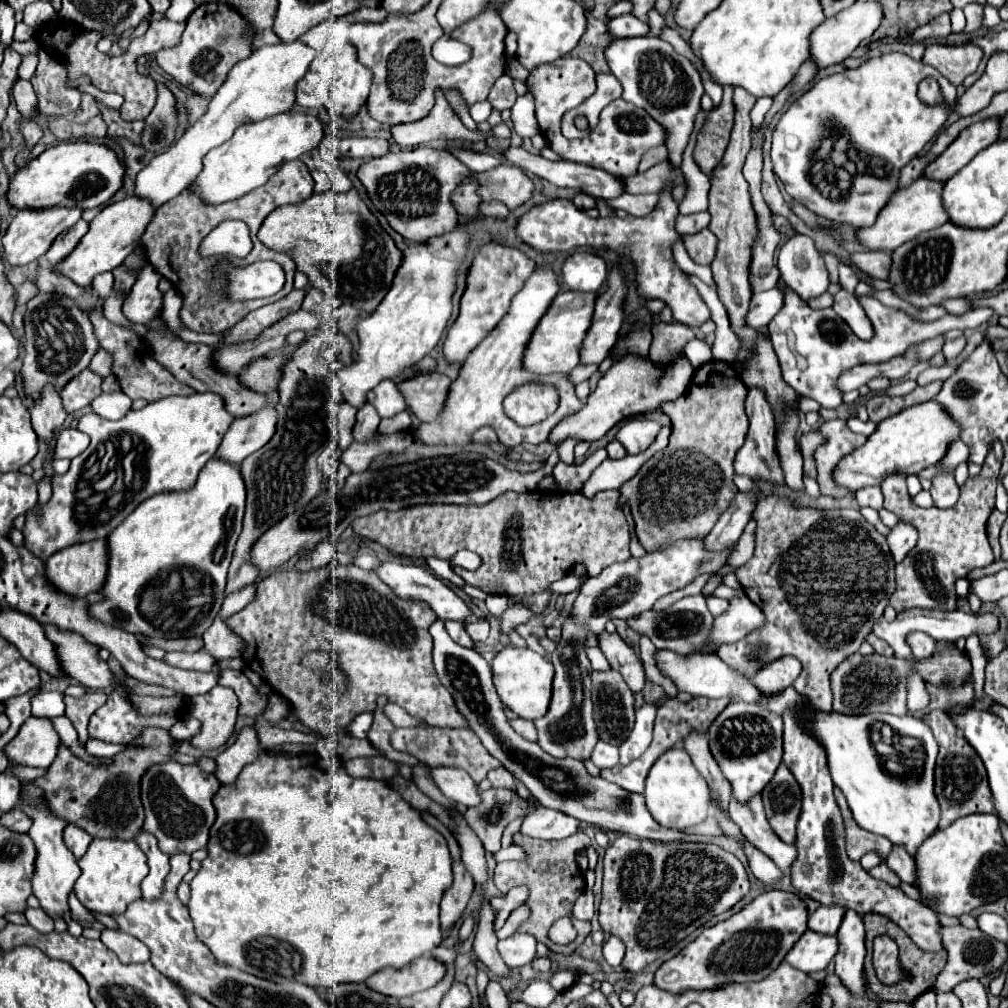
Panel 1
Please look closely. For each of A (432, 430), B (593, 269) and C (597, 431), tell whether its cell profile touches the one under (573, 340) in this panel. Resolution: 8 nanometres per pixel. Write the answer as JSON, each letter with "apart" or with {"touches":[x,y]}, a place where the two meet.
{"A":{"touches":[529,339]},"B":{"touches":[579,290]},"C":"apart"}

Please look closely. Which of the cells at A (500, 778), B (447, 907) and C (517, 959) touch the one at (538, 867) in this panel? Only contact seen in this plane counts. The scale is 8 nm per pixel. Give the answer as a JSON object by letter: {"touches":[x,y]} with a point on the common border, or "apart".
{"A":"apart","B":"apart","C":{"touches":[530,934]}}

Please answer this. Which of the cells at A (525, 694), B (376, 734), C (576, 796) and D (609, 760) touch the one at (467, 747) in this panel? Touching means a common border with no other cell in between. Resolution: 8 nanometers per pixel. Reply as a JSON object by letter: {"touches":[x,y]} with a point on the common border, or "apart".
{"A":"apart","B":{"touches":[401,751]},"C":{"touches":[485,747]},"D":"apart"}

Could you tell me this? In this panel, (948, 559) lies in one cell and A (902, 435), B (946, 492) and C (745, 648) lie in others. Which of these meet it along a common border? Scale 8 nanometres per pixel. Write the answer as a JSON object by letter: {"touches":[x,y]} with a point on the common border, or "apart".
{"A":{"touches":[892,473]},"B":{"touches":[952,506]},"C":{"touches":[895,584]}}

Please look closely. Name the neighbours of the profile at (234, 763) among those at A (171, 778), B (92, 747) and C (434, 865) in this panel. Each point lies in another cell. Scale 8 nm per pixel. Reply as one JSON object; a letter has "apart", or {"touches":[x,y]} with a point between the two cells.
{"A":{"touches":[216,778]},"B":"apart","C":{"touches":[242,769]}}

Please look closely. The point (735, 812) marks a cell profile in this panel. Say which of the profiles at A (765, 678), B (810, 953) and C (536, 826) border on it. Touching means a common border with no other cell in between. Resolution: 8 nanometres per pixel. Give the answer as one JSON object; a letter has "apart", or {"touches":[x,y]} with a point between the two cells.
{"A":"apart","B":"apart","C":"apart"}

